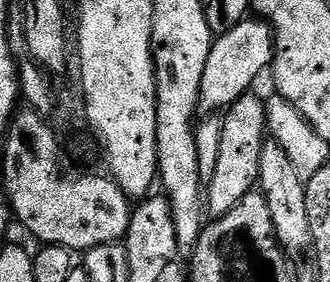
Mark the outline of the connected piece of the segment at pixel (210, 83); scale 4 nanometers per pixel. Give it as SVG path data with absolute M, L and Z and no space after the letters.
M246 19L230 31L213 40L210 59L206 59L206 72L202 75L200 108L205 114L216 115L227 111L237 99L253 88L260 73L267 74L272 64L272 26L263 19Z

